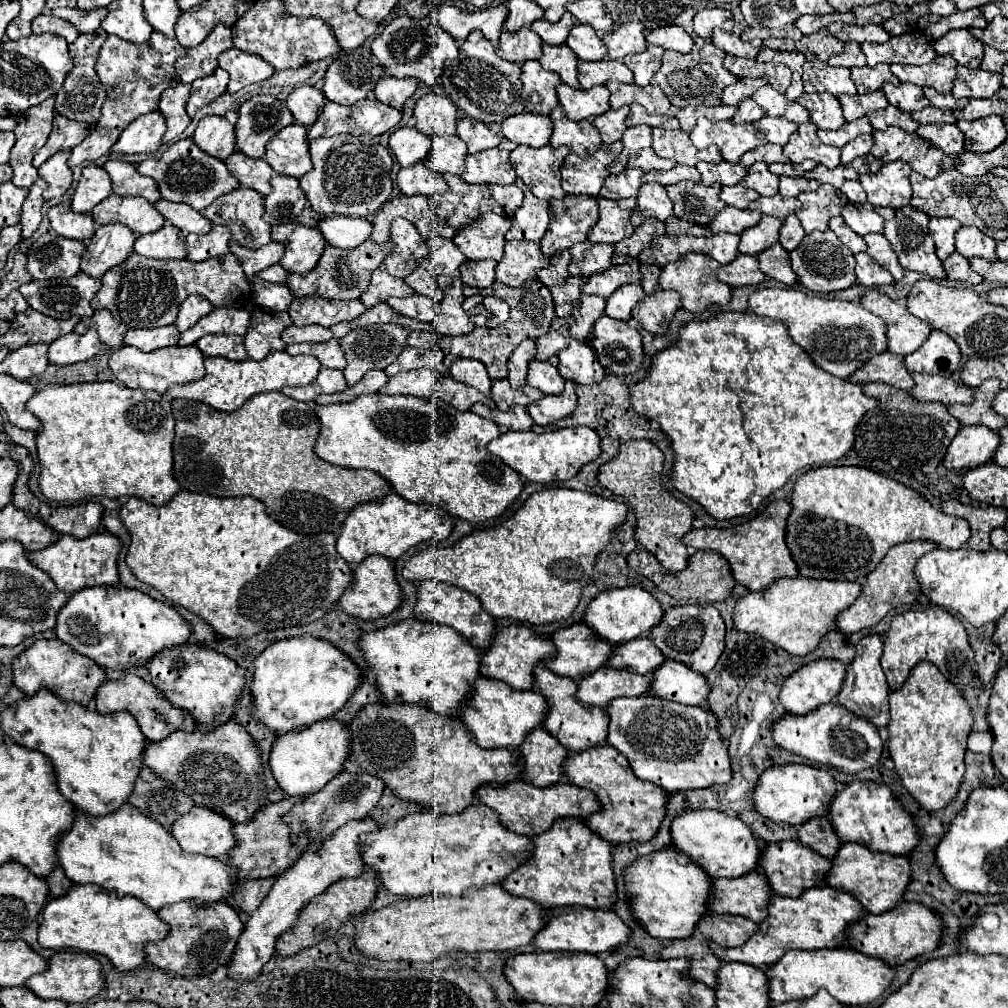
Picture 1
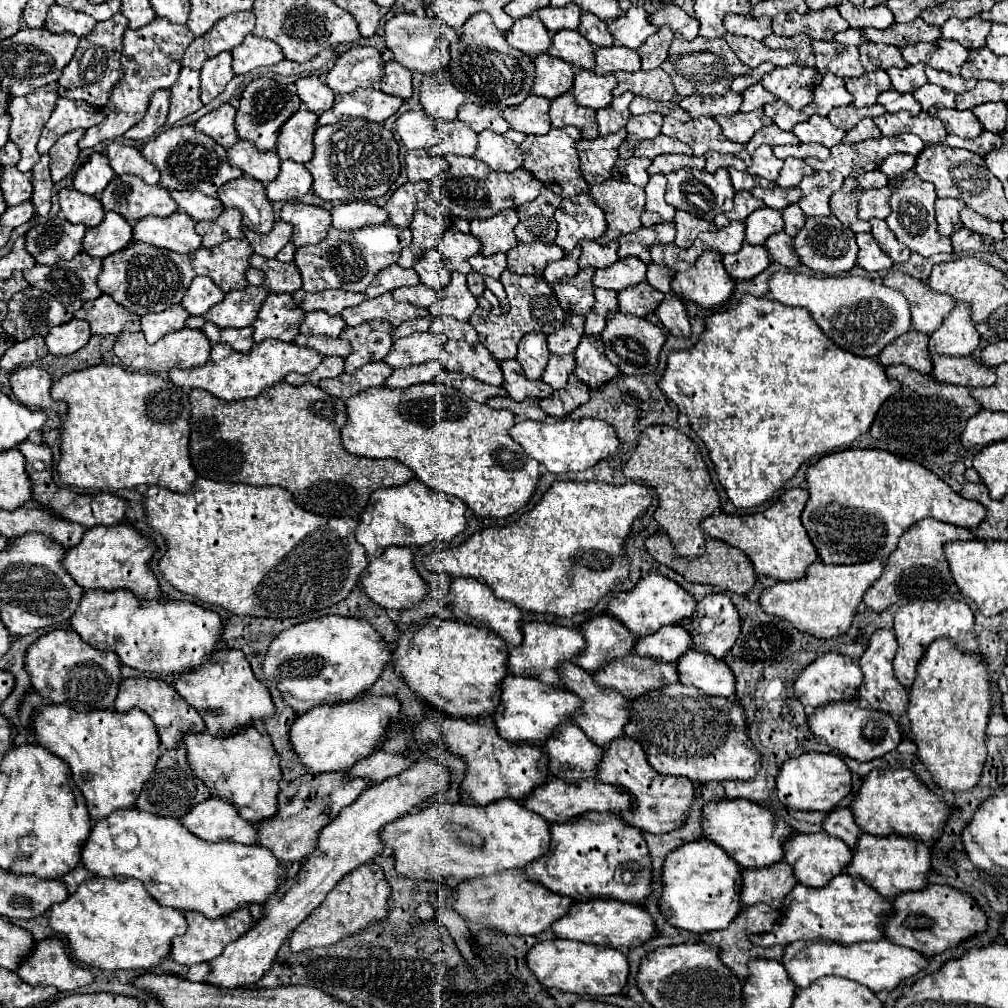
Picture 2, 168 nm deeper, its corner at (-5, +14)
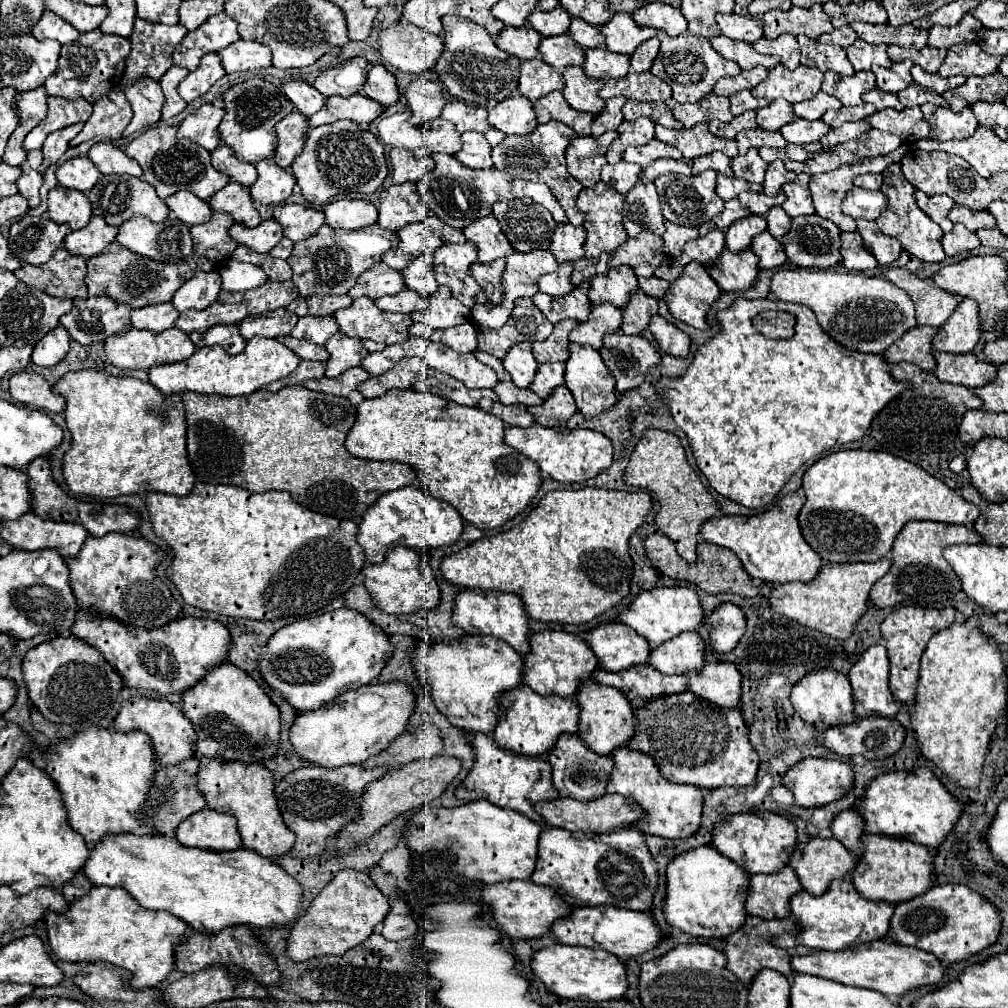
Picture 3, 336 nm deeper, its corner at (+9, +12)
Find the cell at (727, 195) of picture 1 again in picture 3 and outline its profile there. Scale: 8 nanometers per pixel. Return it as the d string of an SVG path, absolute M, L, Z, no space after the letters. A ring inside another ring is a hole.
M718 174L718 186L716 186L716 194L722 200L732 200L736 198L740 192L750 190L750 192L762 192L762 184L750 184L744 182L740 178L728 178L724 174Z

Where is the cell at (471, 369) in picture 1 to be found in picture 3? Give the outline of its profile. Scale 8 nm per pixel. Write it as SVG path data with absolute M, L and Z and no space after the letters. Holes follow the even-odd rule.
M430 342L424 358L432 370L446 372L462 380L468 388L494 388L498 382L496 372L490 366L478 362L474 354L458 354L440 342Z

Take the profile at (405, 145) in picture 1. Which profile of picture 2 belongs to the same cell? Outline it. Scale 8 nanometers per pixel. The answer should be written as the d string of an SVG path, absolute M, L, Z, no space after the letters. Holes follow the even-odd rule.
M408 110L398 116L394 122L394 130L408 150L432 148L434 144L438 144L438 132L432 120L422 110Z

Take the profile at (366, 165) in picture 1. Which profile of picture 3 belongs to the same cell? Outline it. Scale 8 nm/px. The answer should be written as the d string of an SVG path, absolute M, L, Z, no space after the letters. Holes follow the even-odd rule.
M338 120L308 132L304 150L292 162L292 172L304 198L310 204L324 206L334 198L352 198L352 194L364 196L376 192L382 186L388 168L384 148L374 134L356 122Z

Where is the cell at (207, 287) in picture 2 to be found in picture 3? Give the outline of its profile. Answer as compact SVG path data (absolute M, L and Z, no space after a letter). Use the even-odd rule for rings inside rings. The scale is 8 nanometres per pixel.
M216 270L196 272L188 282L184 282L176 290L172 304L176 306L178 312L190 310L190 308L204 310L218 298L220 290L222 290L222 278Z

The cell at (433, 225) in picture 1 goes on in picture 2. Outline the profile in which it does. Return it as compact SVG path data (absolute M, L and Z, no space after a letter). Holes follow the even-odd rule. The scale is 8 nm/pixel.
M416 182L416 184L404 184L398 190L392 192L388 198L384 210L390 216L390 224L398 228L408 228L414 210L424 210L436 218L444 218L444 208L434 202L430 196L430 184L428 182Z

